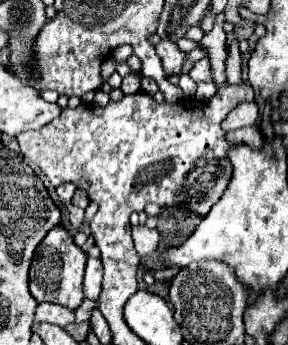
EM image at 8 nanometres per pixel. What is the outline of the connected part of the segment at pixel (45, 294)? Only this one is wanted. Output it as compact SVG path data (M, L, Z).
M52 228L42 244L38 244L34 262L30 266L30 292L38 302L52 302L66 306L70 310L76 310L82 300L82 278L84 278L84 264L86 264L86 254L74 244L72 236L68 230Z

